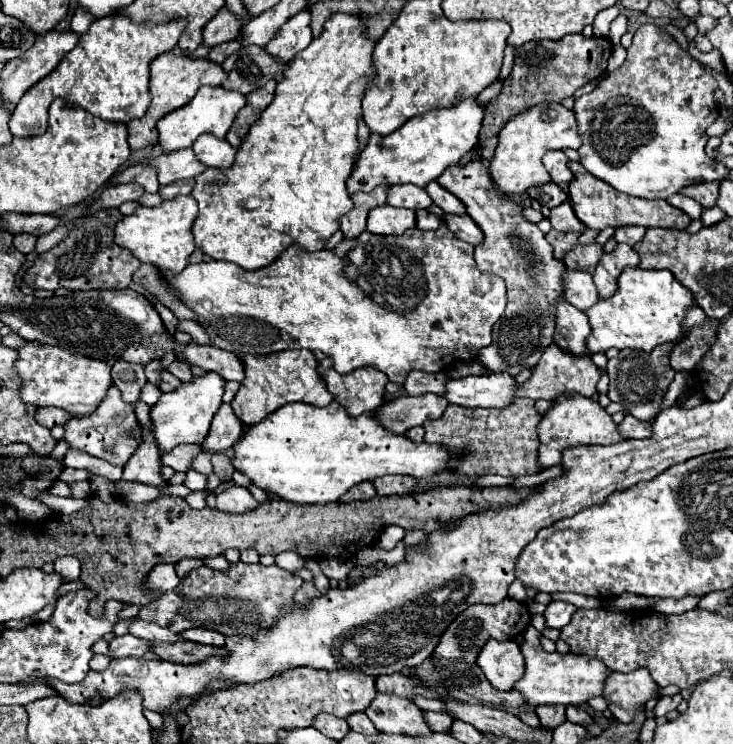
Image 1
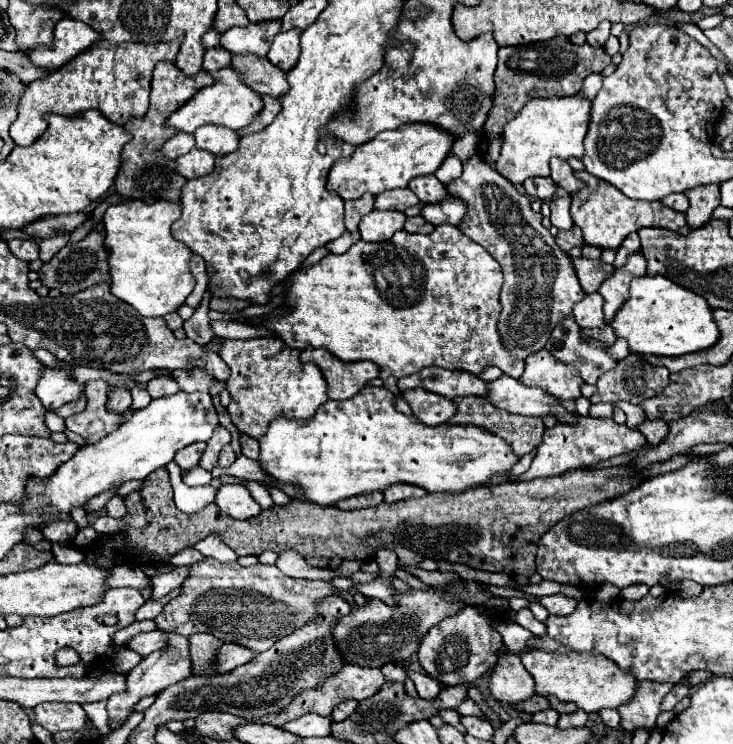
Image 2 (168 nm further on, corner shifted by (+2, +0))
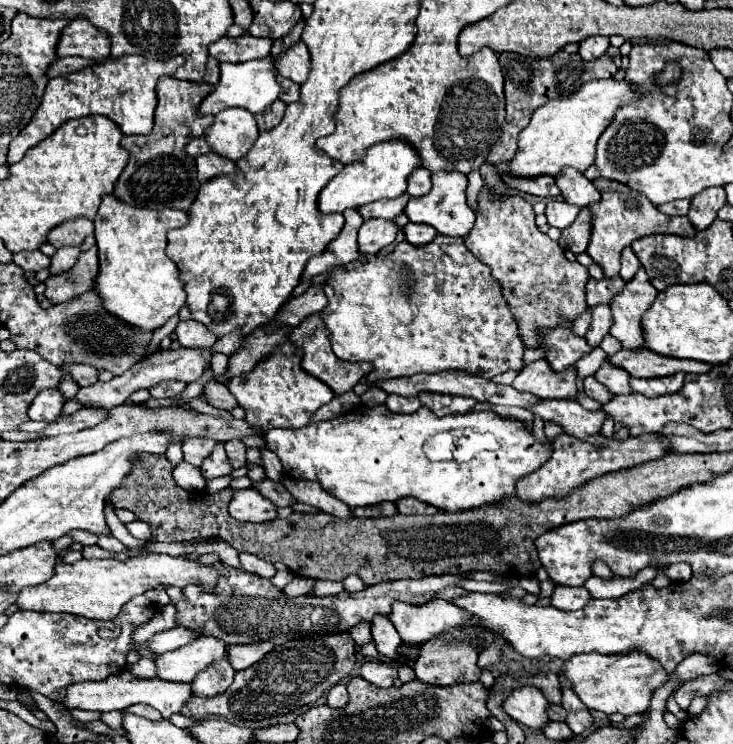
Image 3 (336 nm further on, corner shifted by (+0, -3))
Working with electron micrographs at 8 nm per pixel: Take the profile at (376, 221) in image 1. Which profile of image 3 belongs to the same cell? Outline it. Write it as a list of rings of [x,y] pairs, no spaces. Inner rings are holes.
[[[370,218],[362,224],[358,232],[358,248],[360,252],[376,254],[384,246],[392,244],[396,240],[396,234],[398,234],[398,226],[392,220]]]

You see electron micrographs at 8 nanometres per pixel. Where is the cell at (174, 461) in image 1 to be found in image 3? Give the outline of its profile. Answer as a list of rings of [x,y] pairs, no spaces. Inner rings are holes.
[[[186,438],[182,442],[182,452],[184,452],[184,460],[192,466],[200,466],[204,462],[204,458],[212,452],[214,448],[214,440],[202,440],[202,438]]]

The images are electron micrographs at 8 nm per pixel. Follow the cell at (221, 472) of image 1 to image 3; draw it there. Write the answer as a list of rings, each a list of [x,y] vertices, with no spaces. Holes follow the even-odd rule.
[[[228,440],[226,454],[232,468],[242,468],[246,464],[246,446],[240,440]]]

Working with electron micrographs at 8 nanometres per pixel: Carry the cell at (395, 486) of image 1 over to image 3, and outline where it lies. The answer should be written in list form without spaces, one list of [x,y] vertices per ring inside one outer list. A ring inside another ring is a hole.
[[[402,498],[396,502],[396,506],[398,506],[400,514],[434,514],[434,512],[438,512],[438,508],[422,502],[422,500],[416,500],[416,498]]]

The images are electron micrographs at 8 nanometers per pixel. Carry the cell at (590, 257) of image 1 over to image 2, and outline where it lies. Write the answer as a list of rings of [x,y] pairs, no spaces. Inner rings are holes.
[[[584,257],[574,259],[574,269],[576,269],[582,289],[586,293],[596,293],[600,289],[600,285],[614,273],[614,265],[606,265],[600,259],[592,261],[592,259],[584,259]]]

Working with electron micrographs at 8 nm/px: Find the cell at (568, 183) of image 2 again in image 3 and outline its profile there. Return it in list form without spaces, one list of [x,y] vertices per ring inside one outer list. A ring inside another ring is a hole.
[[[564,168],[556,176],[556,184],[562,192],[562,198],[578,208],[586,208],[600,200],[600,192],[592,186],[592,182],[574,168]]]

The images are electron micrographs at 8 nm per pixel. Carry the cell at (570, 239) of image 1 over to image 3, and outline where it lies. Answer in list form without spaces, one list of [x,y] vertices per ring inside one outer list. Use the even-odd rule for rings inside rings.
[[[582,208],[578,218],[574,220],[574,224],[562,230],[562,236],[560,236],[558,242],[564,250],[572,250],[574,254],[586,252],[586,246],[590,242],[590,214],[588,214],[588,208]]]

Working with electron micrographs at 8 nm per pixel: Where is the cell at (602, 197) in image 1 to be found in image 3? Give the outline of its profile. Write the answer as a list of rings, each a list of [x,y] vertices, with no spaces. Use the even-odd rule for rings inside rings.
[[[596,178],[592,182],[598,192],[602,194],[600,202],[588,206],[590,208],[590,220],[592,220],[592,236],[588,244],[588,254],[594,258],[596,264],[602,266],[604,276],[616,276],[620,270],[620,252],[630,246],[636,238],[650,236],[650,234],[676,234],[676,236],[694,236],[696,228],[688,218],[674,218],[662,214],[646,196],[642,196],[636,190],[630,190],[628,186],[606,180],[606,178]]]

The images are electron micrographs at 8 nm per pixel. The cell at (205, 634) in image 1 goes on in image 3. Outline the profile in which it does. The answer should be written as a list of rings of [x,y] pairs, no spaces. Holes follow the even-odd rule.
[[[218,660],[210,668],[198,672],[196,680],[192,682],[192,692],[198,696],[216,696],[224,692],[234,678],[234,668],[228,660]]]

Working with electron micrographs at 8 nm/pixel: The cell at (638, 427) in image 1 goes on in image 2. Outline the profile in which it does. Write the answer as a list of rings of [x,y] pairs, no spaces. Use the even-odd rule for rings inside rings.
[[[664,419],[644,421],[642,425],[638,425],[638,429],[646,435],[650,445],[660,445],[668,435],[668,421],[664,421]]]

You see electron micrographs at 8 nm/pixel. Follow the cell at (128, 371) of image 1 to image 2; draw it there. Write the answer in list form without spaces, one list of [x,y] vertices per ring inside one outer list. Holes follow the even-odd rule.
[[[118,387],[108,399],[108,411],[112,411],[112,413],[124,413],[130,409],[130,405],[132,405],[132,395],[130,395],[130,391],[126,391],[122,387]]]

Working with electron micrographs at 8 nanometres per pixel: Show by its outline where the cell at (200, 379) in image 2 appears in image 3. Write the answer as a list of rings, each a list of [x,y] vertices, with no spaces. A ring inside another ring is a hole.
[[[208,380],[204,384],[202,392],[206,392],[206,396],[210,396],[210,406],[214,406],[214,408],[232,410],[236,406],[236,400],[230,394],[230,390],[228,390],[226,384],[214,384],[214,380]]]

